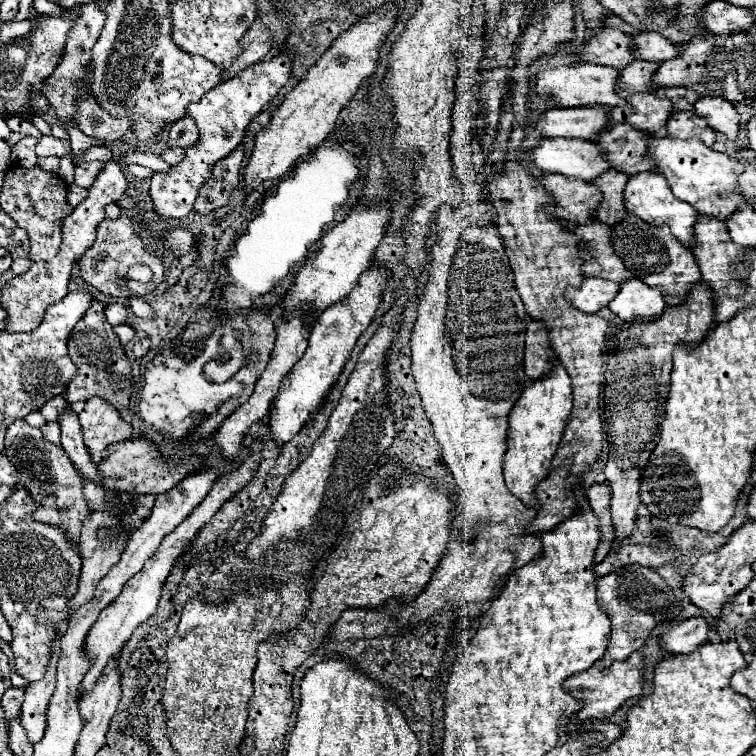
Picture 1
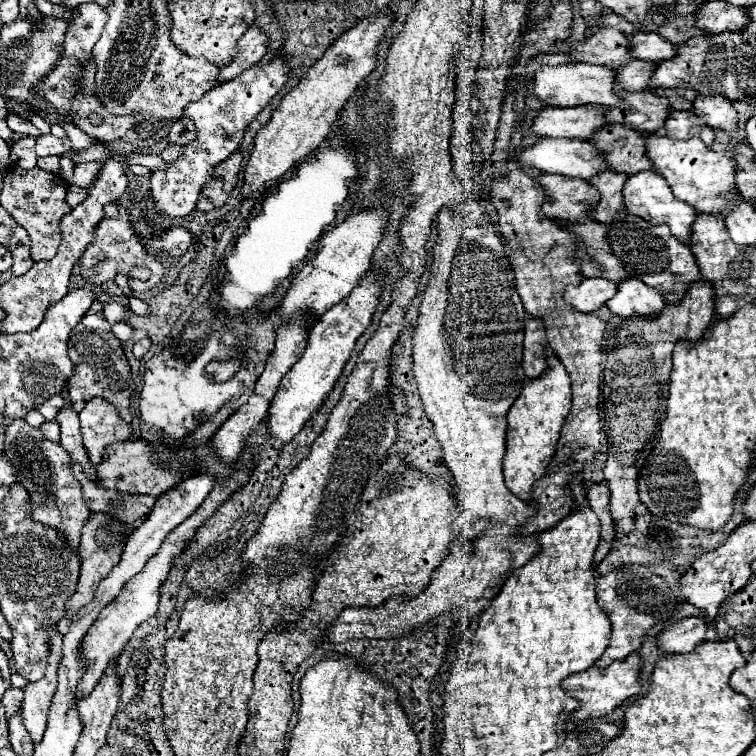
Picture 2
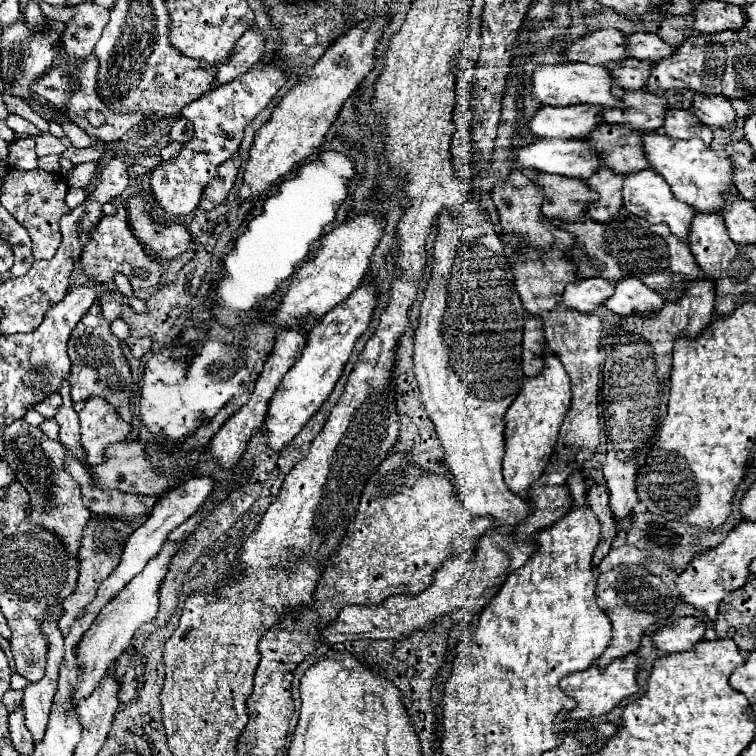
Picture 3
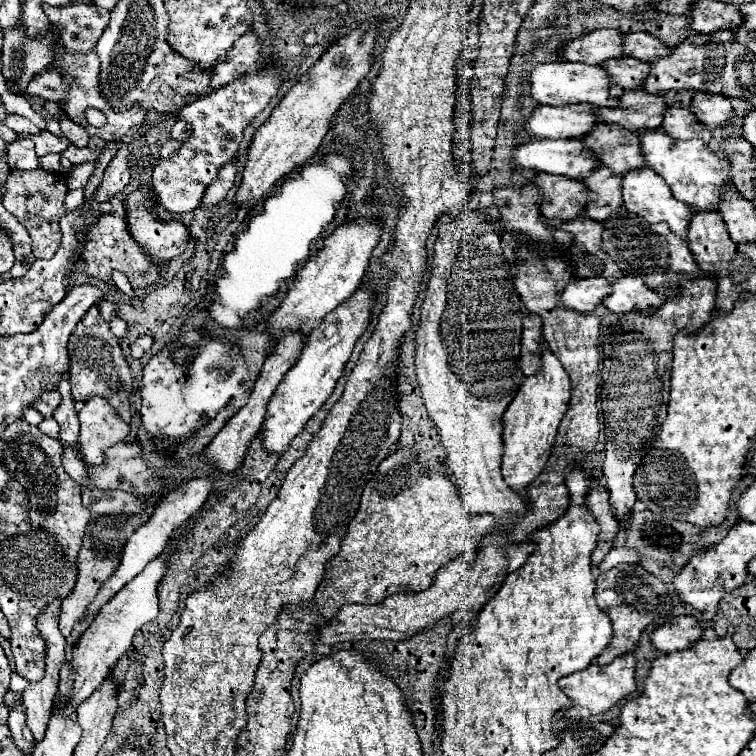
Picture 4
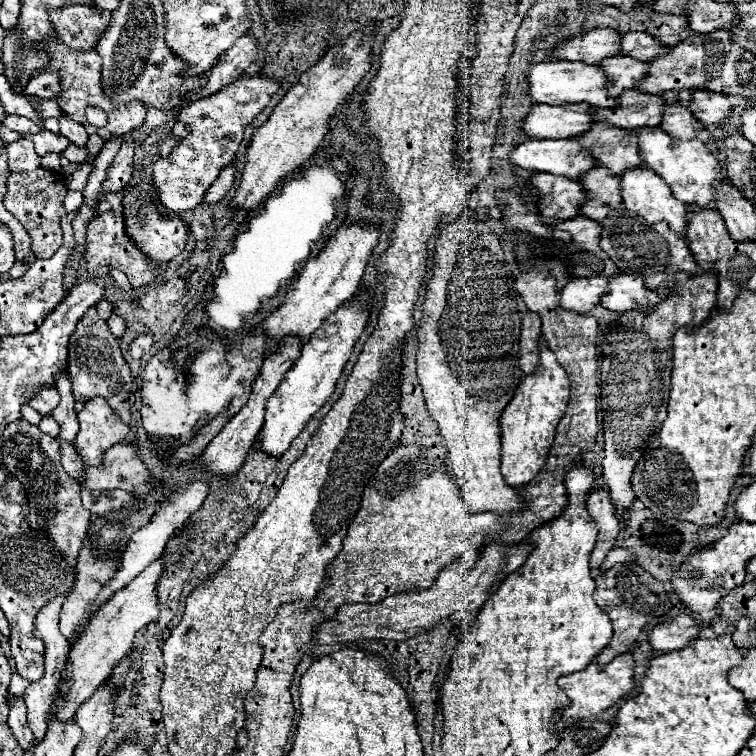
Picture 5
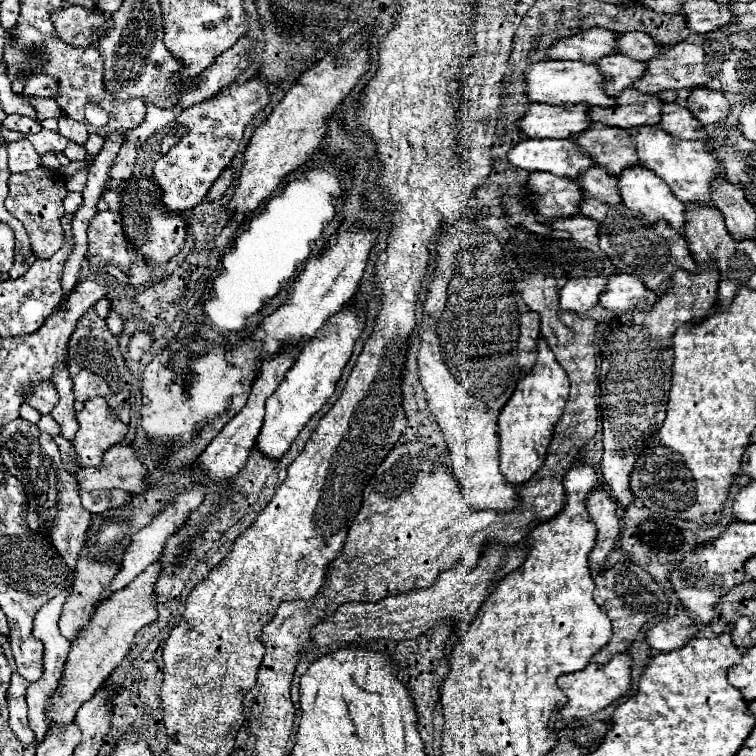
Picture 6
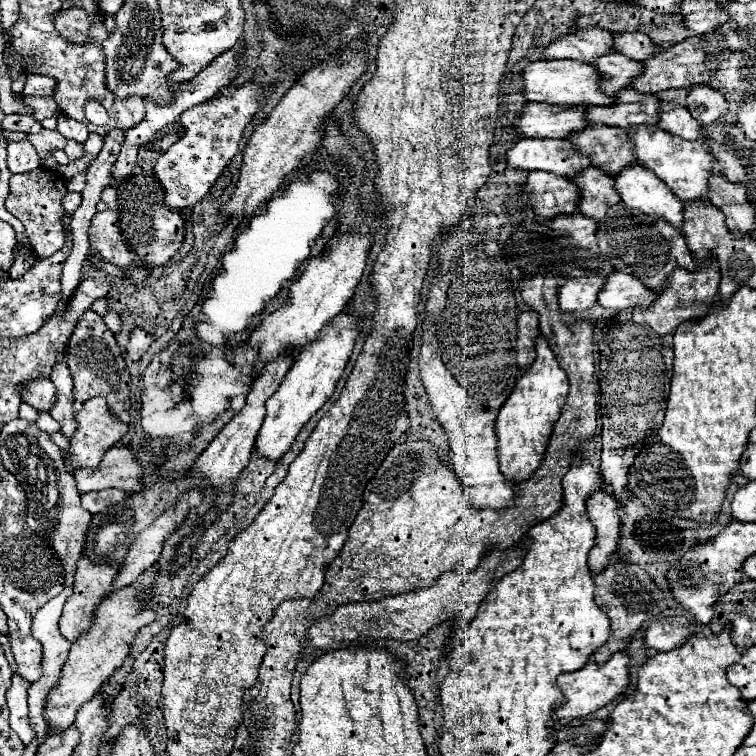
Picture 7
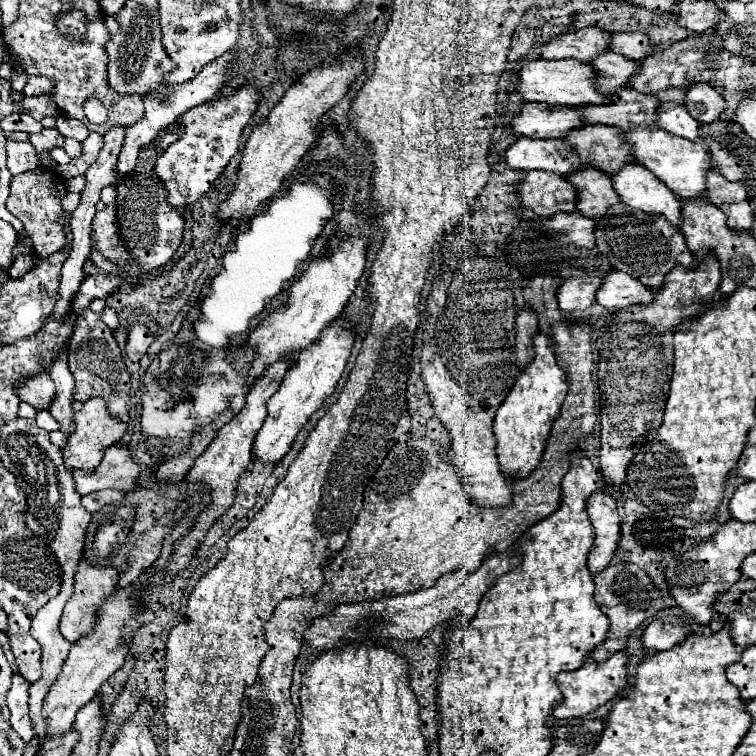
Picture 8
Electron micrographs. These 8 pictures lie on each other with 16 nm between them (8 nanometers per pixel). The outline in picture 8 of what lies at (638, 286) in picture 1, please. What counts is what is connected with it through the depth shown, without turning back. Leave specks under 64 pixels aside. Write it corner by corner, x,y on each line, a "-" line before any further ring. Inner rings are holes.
612,270
606,274
602,288
596,294
600,306
608,310
624,310
628,306
644,306
654,300
654,292
640,284
634,276
626,276
620,270

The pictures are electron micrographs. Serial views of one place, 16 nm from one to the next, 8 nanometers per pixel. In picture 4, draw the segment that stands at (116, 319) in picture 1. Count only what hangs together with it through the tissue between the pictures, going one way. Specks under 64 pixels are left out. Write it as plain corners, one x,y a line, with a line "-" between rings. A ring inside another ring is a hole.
100,302
100,316
104,316
106,320
120,316
118,312
120,312
120,306
116,302

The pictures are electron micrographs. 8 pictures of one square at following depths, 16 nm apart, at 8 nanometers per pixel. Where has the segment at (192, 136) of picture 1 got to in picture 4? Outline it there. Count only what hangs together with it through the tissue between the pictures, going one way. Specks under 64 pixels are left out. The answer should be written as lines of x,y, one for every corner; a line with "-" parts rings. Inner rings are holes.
176,120
176,124
172,126
172,132
170,132
170,138
184,142
188,136
192,136
192,126
184,124
184,120

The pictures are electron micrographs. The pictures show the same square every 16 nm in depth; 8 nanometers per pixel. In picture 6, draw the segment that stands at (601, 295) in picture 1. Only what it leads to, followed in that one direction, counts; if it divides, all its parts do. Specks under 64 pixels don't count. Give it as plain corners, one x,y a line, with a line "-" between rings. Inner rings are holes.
570,278
560,290
560,306
570,312
586,312
598,304
600,292
606,288
606,278

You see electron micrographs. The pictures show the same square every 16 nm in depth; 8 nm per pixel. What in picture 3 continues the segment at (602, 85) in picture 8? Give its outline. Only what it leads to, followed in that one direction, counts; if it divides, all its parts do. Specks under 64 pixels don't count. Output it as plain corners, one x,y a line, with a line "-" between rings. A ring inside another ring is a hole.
630,58
624,64
608,64
608,68
612,68
614,80
612,80
612,94
614,96
624,96
626,92
636,92
636,90
644,90
644,86
648,84
650,78
650,70
654,64
644,62
644,60
636,60

